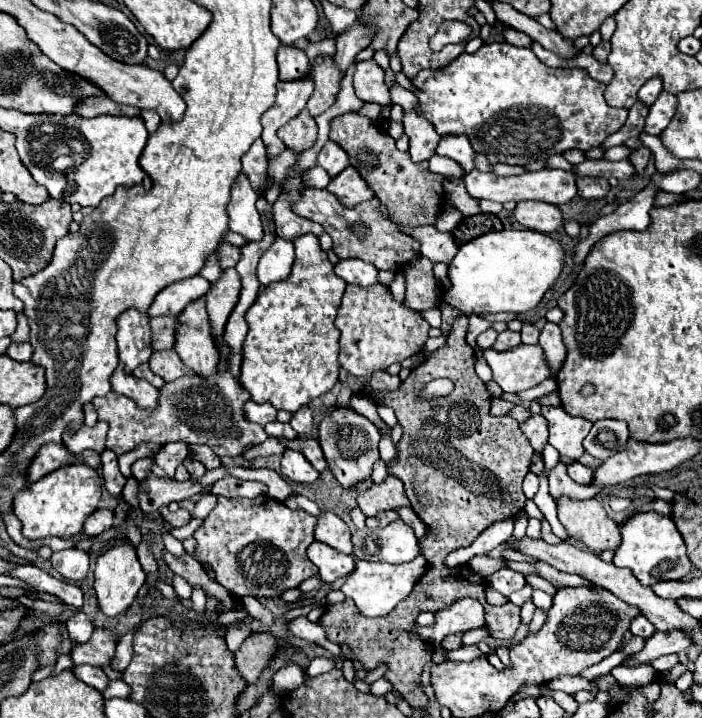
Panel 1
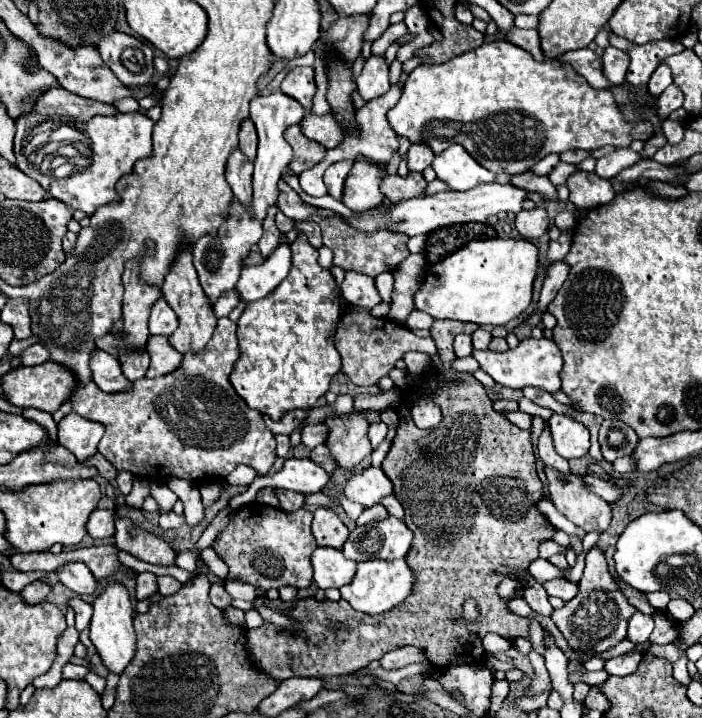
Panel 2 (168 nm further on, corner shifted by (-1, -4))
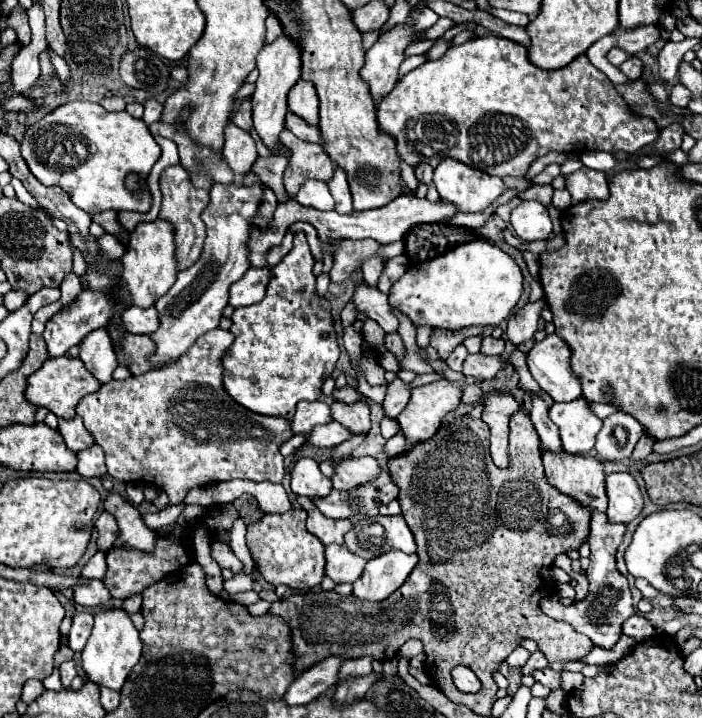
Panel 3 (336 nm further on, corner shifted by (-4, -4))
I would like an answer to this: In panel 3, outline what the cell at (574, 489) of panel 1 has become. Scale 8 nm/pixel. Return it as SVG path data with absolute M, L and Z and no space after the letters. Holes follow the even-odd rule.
M533 395L533 409L529 413L539 437L541 437L541 449L549 453L563 453L561 441L559 441L559 429L555 423L549 419L549 407L539 395Z

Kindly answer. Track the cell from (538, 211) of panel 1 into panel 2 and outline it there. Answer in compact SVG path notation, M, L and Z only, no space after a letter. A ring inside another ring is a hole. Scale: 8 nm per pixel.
M534 207L530 211L520 211L514 219L514 225L524 239L538 239L548 231L550 221L548 221L548 213L542 207Z

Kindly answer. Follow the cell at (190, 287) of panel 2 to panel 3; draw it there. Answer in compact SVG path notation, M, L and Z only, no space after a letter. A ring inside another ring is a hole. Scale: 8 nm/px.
M173 165L167 167L161 173L159 179L161 185L161 193L163 193L163 205L159 211L159 217L169 221L173 225L175 231L175 259L177 259L177 271L181 269L189 269L197 259L199 253L203 249L203 239L205 239L205 225L201 221L201 211L205 209L207 201L209 201L209 193L203 189L195 189L189 181L187 171L181 165Z

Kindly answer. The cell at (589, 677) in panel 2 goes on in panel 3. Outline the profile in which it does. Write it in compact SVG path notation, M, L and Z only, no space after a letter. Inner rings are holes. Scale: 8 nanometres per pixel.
M563 671L563 673L561 673L561 689L563 689L565 693L571 693L571 691L575 691L575 689L581 687L583 679L585 679L583 673L569 673L569 671Z

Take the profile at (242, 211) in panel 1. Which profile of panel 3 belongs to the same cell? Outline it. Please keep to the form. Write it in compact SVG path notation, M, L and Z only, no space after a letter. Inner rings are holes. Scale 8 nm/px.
M229 123L225 129L223 157L233 171L231 185L243 187L243 179L251 173L251 167L255 165L255 161L259 157L253 137L249 133L245 133L243 129L239 129L237 125Z

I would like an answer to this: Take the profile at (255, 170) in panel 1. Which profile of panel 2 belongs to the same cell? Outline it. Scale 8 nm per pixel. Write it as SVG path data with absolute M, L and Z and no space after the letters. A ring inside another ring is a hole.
M252 119L242 121L238 139L240 139L240 151L242 151L250 161L254 161L254 159L256 159L256 141L258 141L258 137L256 137L256 129L254 129Z

